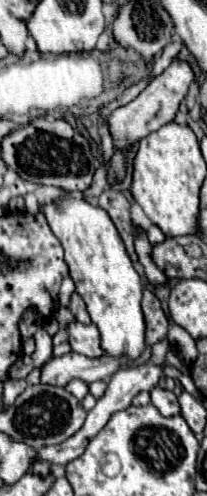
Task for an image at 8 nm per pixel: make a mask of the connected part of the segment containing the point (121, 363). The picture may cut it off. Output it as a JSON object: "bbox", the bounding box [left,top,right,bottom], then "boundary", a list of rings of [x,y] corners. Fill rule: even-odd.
{"bbox":[40,348,152,386],"boundary":[[[146,348],[138,358],[130,360],[126,356],[104,356],[104,358],[86,358],[76,352],[70,352],[62,358],[52,358],[40,374],[40,384],[54,384],[54,386],[66,386],[72,378],[80,378],[88,384],[98,380],[108,380],[114,372],[122,368],[136,368],[142,364],[148,364],[152,360],[150,348]]]}

